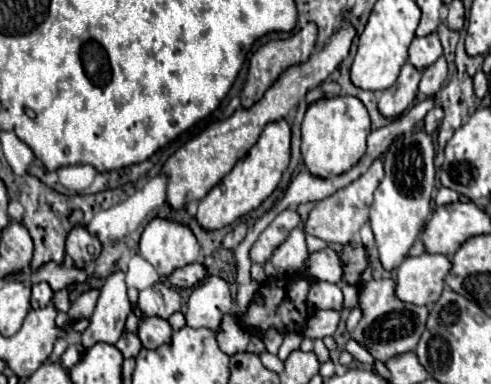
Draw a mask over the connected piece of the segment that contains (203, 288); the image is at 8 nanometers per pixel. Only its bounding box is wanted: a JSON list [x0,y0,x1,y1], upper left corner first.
[185,276,233,330]

